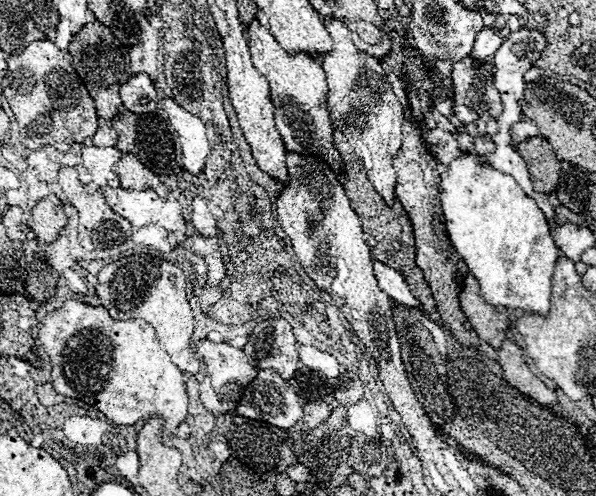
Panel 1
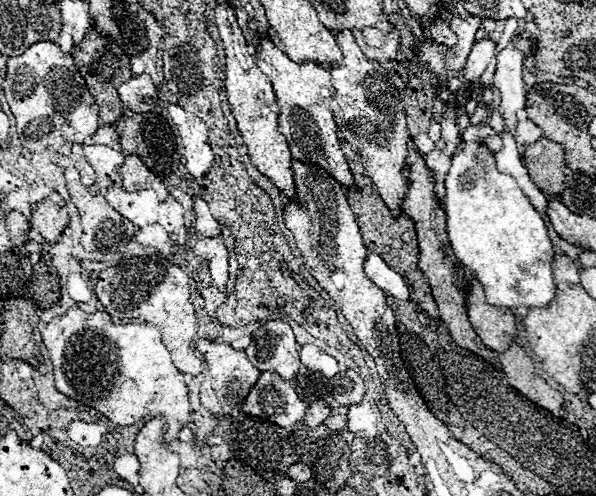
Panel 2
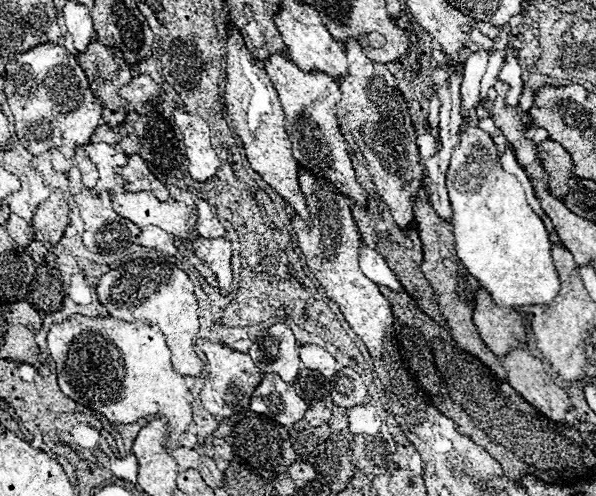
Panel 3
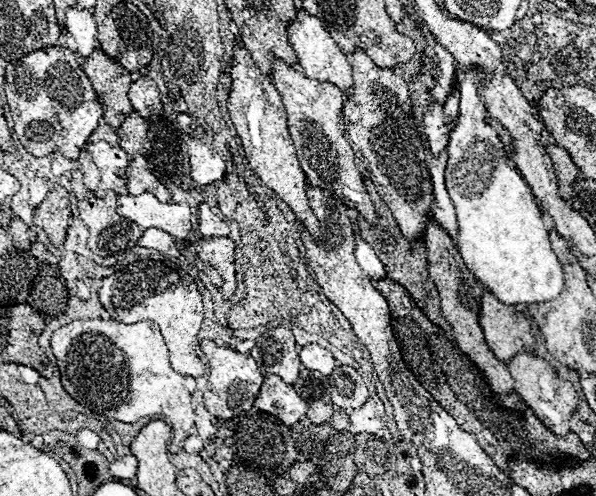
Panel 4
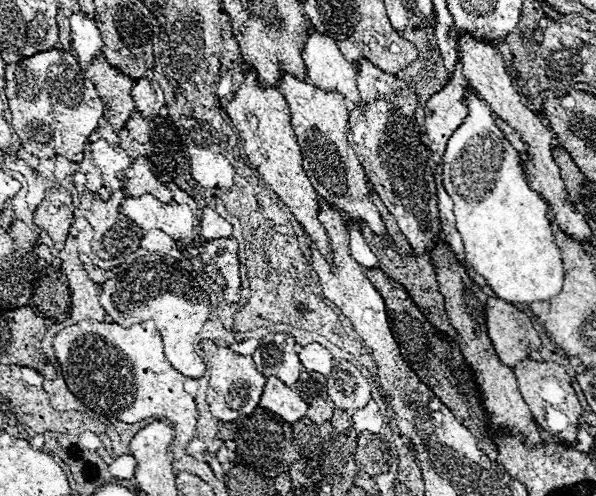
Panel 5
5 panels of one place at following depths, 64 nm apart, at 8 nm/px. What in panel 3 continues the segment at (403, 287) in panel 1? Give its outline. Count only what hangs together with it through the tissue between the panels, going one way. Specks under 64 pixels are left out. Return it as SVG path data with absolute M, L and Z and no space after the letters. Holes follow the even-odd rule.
M366 244L360 246L360 270L378 286L388 286L390 290L400 290L402 284L398 282L398 278L392 274L392 270L388 268L388 264Z

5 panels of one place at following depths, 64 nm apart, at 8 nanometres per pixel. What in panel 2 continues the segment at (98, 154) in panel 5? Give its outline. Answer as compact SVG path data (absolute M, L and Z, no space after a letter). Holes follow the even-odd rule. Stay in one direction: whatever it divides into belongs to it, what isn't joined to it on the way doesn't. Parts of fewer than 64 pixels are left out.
M84 144L84 156L88 158L90 166L98 172L98 182L108 182L116 178L116 166L124 164L124 154L116 152L110 146L104 144Z

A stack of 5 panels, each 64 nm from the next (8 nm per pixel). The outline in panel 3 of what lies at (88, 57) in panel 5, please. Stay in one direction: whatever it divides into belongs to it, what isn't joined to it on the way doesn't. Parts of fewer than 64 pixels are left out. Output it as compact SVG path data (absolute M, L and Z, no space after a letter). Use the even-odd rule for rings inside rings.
M68 2L62 12L64 26L74 38L74 46L78 52L84 52L90 44L90 40L96 40L94 22L90 18L90 10L78 2Z

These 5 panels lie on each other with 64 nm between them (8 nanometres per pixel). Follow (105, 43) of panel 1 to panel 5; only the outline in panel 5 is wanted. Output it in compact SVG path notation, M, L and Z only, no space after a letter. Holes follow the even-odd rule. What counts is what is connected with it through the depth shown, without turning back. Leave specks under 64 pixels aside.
M104 56L94 58L92 66L86 72L86 78L96 86L102 102L104 102L104 118L112 124L114 130L122 130L136 110L132 100L134 80L118 72L114 66L106 62Z

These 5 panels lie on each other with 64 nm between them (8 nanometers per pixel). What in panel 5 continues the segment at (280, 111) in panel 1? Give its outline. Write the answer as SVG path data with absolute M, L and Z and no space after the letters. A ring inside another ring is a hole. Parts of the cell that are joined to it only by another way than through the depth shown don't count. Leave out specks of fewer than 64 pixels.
M284 74L280 80L282 96L286 98L292 112L292 128L298 136L302 150L302 166L308 172L308 178L314 190L338 210L344 210L352 218L358 218L370 226L374 234L386 236L386 224L380 218L376 206L370 202L370 186L364 176L364 168L358 162L358 156L348 142L348 108L340 94L326 94L320 88L300 82L298 78Z

